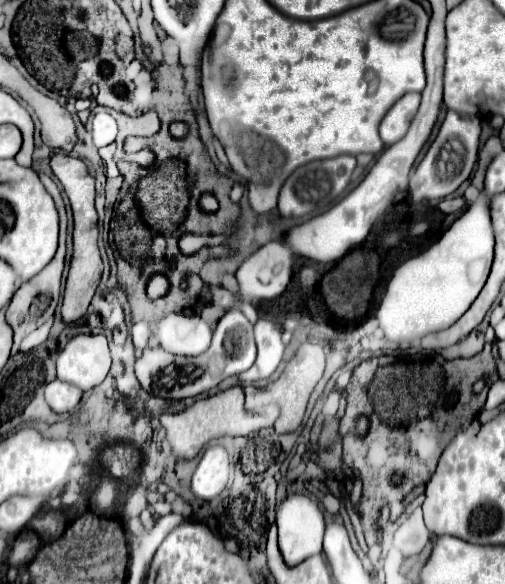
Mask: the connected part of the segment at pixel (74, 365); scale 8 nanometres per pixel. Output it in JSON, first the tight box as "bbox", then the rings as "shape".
{"bbox":[56,334,110,390],"shape":[[[78,334],[68,340],[56,360],[58,380],[76,384],[80,390],[98,386],[110,370],[110,350],[106,336]]]}

